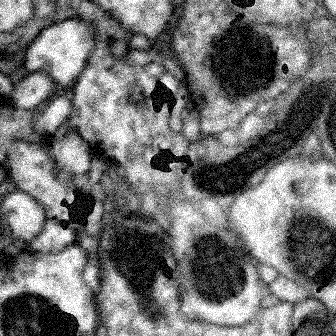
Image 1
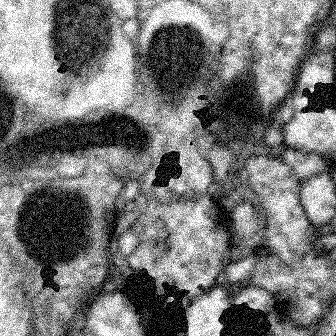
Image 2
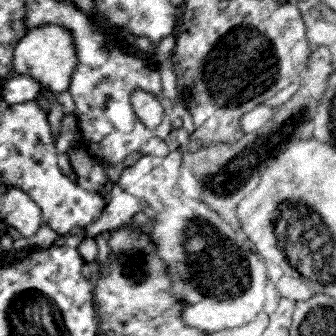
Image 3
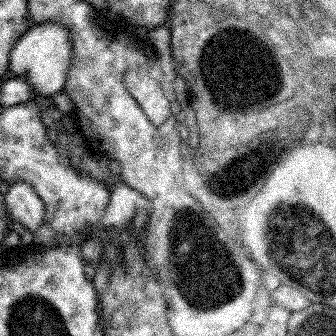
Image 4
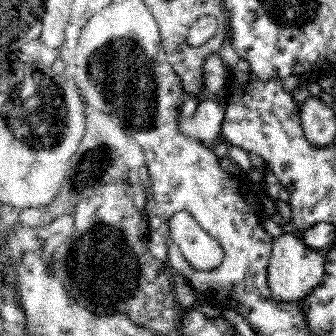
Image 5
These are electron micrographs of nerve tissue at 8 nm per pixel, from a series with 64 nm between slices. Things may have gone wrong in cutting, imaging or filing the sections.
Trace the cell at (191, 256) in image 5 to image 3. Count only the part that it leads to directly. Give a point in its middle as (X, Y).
(147, 107)

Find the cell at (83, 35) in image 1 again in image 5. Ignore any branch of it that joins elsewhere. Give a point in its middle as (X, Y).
(294, 271)

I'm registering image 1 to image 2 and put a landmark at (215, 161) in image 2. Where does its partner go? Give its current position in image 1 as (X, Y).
(130, 196)

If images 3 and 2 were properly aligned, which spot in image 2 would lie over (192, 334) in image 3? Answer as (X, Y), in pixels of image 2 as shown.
(233, 18)

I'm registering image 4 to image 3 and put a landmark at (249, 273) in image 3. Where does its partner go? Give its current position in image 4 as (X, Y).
(239, 280)

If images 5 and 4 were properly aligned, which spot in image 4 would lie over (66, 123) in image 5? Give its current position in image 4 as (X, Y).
(265, 226)

